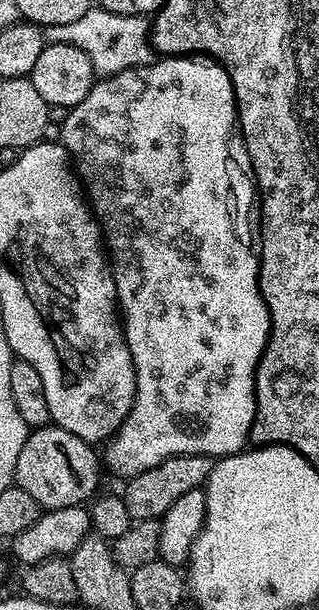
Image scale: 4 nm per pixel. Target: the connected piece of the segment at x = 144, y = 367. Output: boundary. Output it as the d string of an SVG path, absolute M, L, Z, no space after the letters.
M193 55L155 59L153 64L126 68L113 76L99 79L91 86L83 101L65 113L60 143L66 147L82 182L84 195L98 221L108 249L114 273L121 319L124 321L126 345L132 354L136 374L134 405L116 435L105 445L104 468L121 478L144 474L161 460L184 454L200 454L211 458L231 456L247 447L256 414L254 379L262 351L270 338L270 315L258 289L259 257L242 240L256 236L256 181L252 175L250 156L242 141L238 123L238 105L234 103L234 87L230 75L217 60L195 58Z

